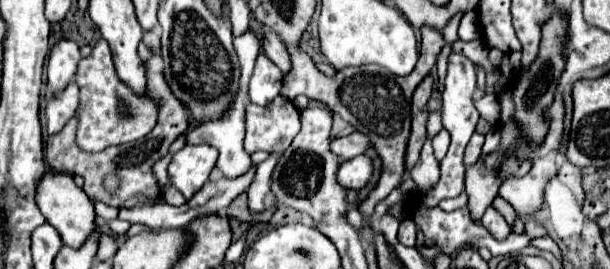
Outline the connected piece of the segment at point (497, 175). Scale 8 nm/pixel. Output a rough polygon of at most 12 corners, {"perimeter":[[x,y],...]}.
{"perimeter":[[510,153],[480,157],[466,169],[472,221],[498,195],[508,175],[528,173]]}

